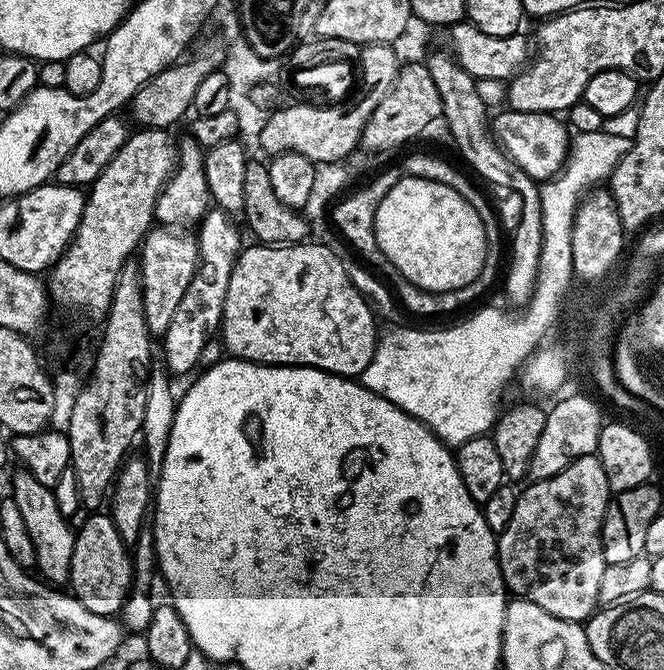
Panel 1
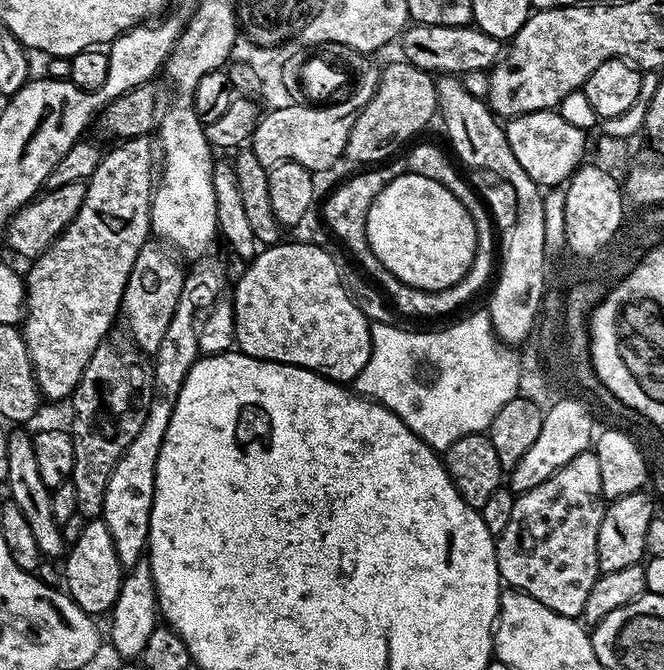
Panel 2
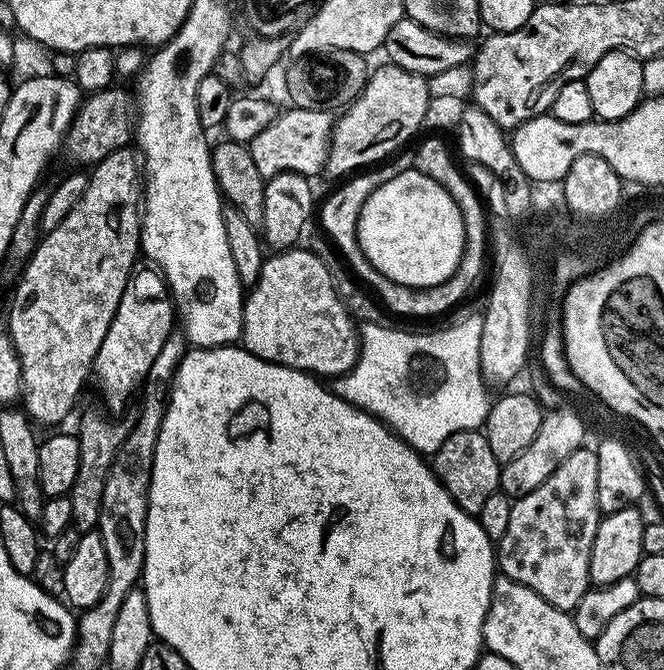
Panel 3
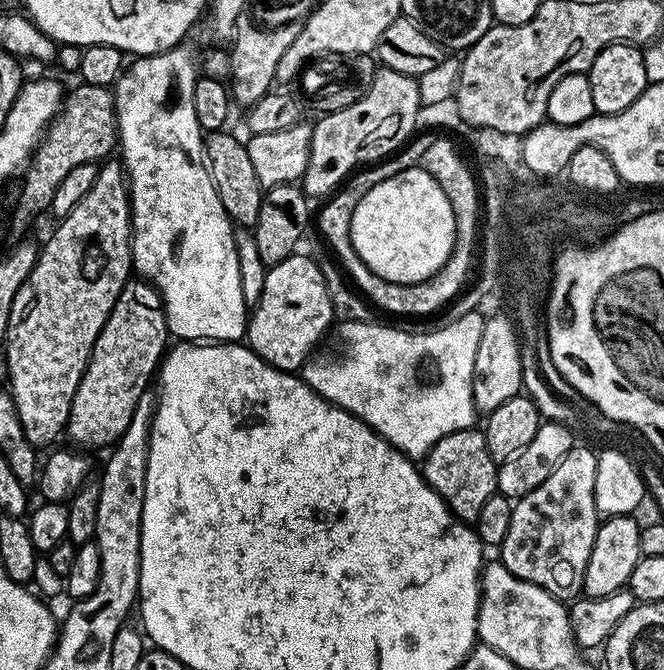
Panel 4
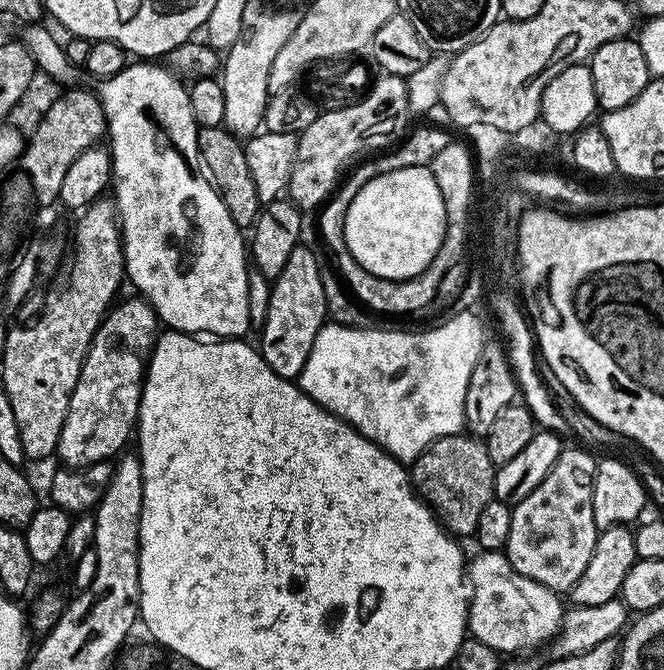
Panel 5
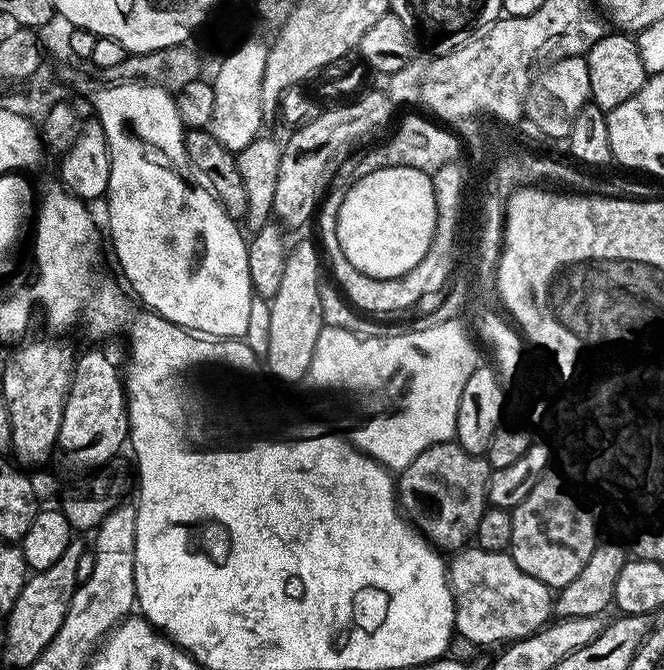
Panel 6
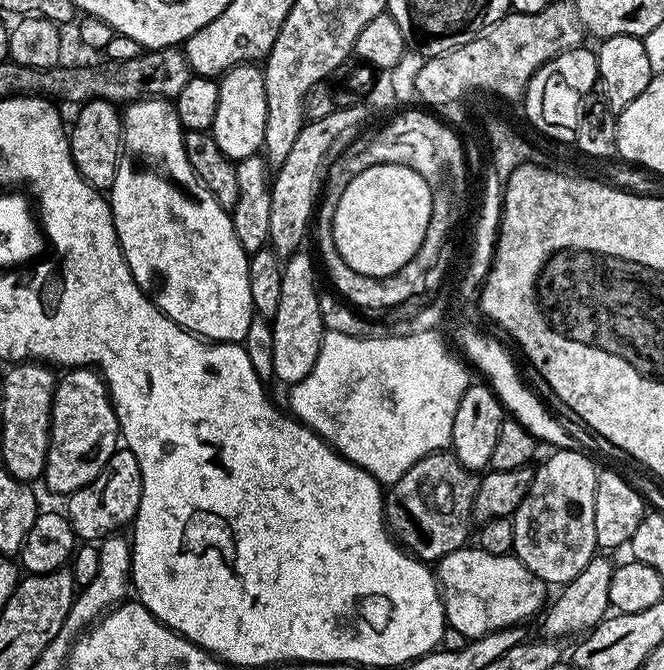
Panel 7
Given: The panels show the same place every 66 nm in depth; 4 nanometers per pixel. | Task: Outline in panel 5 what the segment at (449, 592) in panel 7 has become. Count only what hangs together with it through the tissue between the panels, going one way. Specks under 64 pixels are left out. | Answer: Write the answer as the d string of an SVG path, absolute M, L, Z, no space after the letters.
M503 551L485 552L480 556L471 557L466 568L466 580L470 585L470 599L468 601L467 631L471 639L486 642L497 654L524 654L527 648L536 648L539 644L547 645L559 633L560 622L564 618L565 605L560 605L561 597L551 592L546 586L518 574L514 566L510 566L507 555Z

